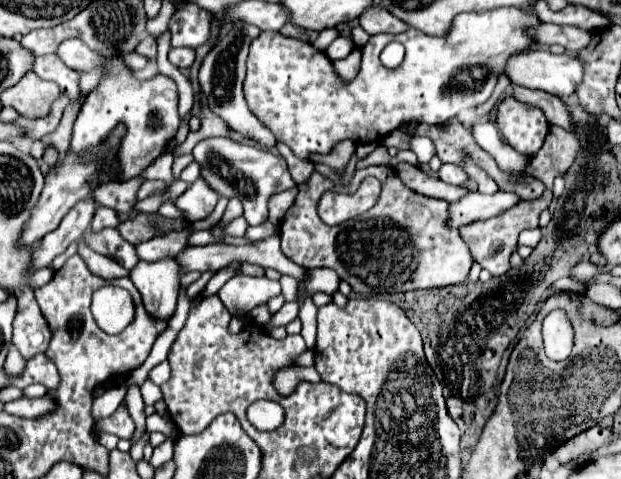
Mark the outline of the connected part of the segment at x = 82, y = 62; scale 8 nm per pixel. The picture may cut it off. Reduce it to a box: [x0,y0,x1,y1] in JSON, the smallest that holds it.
[58,40,178,180]

